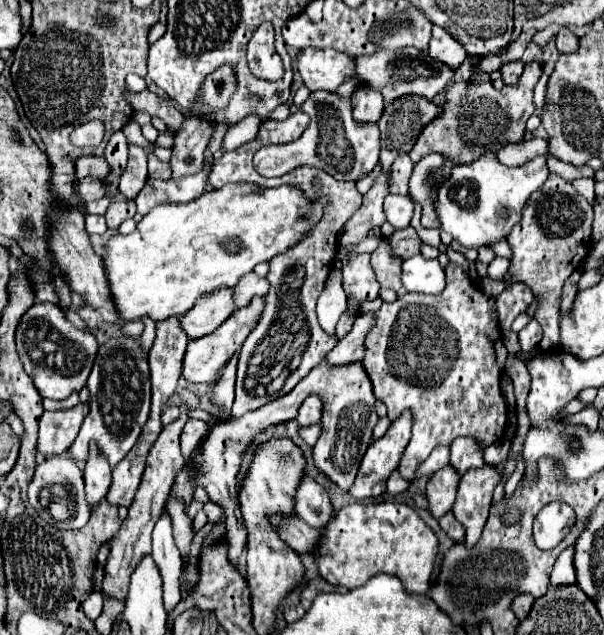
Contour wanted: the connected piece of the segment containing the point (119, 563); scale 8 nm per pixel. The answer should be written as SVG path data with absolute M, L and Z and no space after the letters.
M181 406L179 420L169 424L159 434L155 446L147 454L147 466L145 466L145 472L143 472L143 478L141 478L141 486L135 494L135 500L129 506L129 516L123 520L117 536L111 540L111 552L109 552L109 558L107 558L107 564L105 564L105 580L103 580L103 588L101 588L101 594L105 598L115 598L115 600L125 602L131 574L135 572L141 558L151 554L153 526L159 520L159 516L163 514L165 502L169 498L169 490L171 490L173 480L175 480L175 474L179 474L179 470L185 464L185 458L179 452L179 434L181 434L181 428L187 422L187 412L189 412L189 408Z

